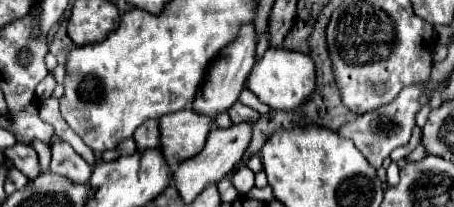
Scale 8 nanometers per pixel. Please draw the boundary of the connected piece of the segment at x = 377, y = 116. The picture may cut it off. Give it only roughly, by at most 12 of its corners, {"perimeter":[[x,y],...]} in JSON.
{"perimeter":[[430,80],[342,124],[374,168],[410,142]]}

